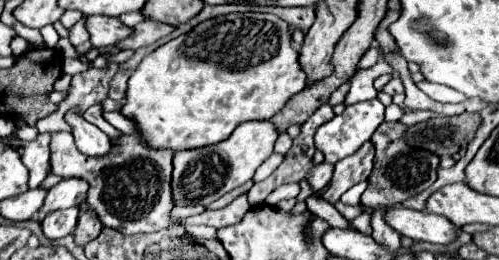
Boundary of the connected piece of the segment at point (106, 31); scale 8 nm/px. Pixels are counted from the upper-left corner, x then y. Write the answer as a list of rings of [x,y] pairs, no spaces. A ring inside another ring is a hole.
[[[89,16],[87,30],[91,34],[91,42],[95,48],[113,46],[119,40],[133,34],[133,28],[125,26],[119,18],[109,18],[109,16]]]

